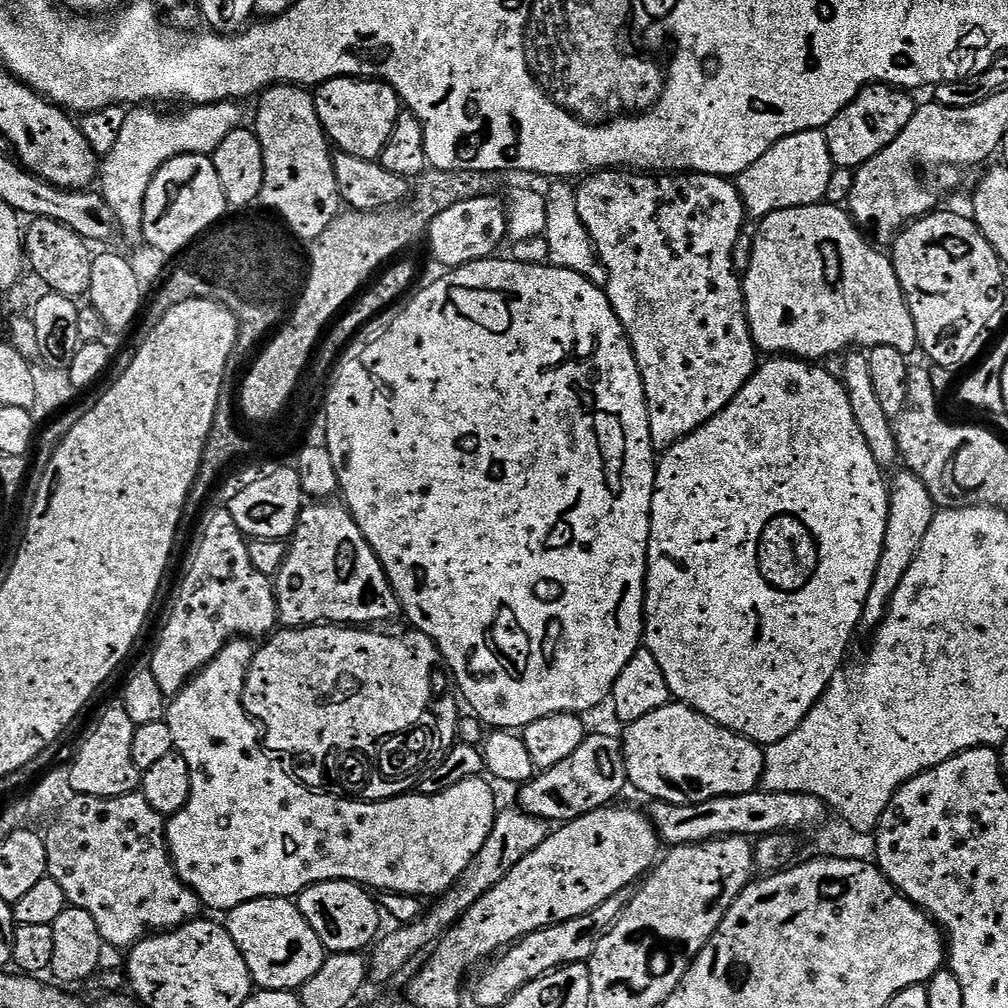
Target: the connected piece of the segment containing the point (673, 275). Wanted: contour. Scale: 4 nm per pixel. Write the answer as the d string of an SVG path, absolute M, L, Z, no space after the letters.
M601 170L585 175L575 185L578 216L589 230L593 246L608 272L606 291L638 362L640 376L644 380L644 397L648 403L650 418L650 438L657 453L663 454L673 448L678 441L697 432L706 422L710 422L746 386L752 373L758 367L758 349L752 343L752 331L748 325L744 286L741 273L736 272L736 260L732 251L740 240L746 213L744 199L738 194L735 183L723 176L707 176L704 172L691 174L641 174L636 170Z

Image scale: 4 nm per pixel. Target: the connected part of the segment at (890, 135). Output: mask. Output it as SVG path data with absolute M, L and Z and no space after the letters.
M871 84L869 88L863 88L858 94L858 98L854 98L854 102L850 102L850 106L846 106L846 110L838 113L822 129L826 138L826 146L830 146L830 158L833 165L836 168L855 170L870 158L874 158L874 154L886 150L886 146L890 146L890 142L894 142L894 138L898 138L898 134L902 134L902 130L906 130L906 122L910 122L910 118L916 112L917 101L912 101L908 96L911 95L905 89L894 88L891 84Z

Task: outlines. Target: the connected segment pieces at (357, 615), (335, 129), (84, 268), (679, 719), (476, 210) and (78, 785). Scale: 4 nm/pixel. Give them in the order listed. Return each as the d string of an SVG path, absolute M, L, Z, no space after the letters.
M312 502L301 508L282 570L274 577L274 587L280 611L279 623L284 628L310 628L325 622L345 626L384 626L387 620L396 615L399 617L402 612L382 562L378 562L370 542L366 542L362 530L358 530L358 522L352 520L352 513L340 502Z
M335 76L333 80L319 85L314 95L318 118L329 141L339 151L354 154L354 158L379 161L402 111L402 101L396 89L383 80Z
M36 218L29 224L32 225L29 228L27 225L22 236L27 267L36 271L36 276L45 284L45 289L73 298L87 297L94 259L94 252L88 249L91 248L89 241L53 220Z
M670 702L666 706L654 710L654 714L646 714L646 718L638 718L638 722L627 725L623 731L622 743L624 748L627 783L631 785L632 788L633 786L636 787L642 795L649 796L649 801L662 804L701 804L702 802L713 800L719 796L733 796L734 794L754 792L761 787L762 777L764 775L764 748L759 744L755 744L753 740L748 740L745 736L738 735L737 732L731 732L722 726L718 726L710 718L706 718L701 712L694 710L688 704Z
M499 195L479 196L442 210L430 222L426 233L432 256L445 269L461 268L475 260L486 260L497 255L496 247L509 235L508 210Z
M123 703L112 704L96 720L92 733L80 744L76 761L70 764L70 789L78 796L101 796L114 798L137 791L142 774L134 766L134 730L136 724L130 722Z

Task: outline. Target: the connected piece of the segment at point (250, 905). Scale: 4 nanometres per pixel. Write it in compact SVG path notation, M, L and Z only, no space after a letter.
M267 896L264 900L246 902L227 913L226 927L230 938L234 938L234 946L242 950L242 958L246 958L246 966L250 966L252 983L256 988L298 990L307 980L314 978L318 970L322 970L326 959L324 943L320 941L318 934L314 934L314 930L310 930L310 922L302 918L299 907L291 899Z

